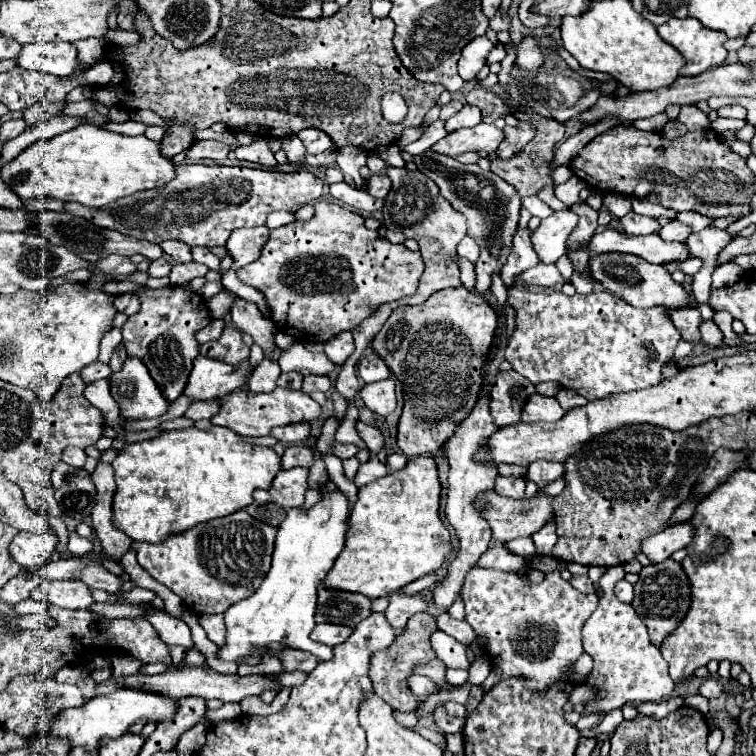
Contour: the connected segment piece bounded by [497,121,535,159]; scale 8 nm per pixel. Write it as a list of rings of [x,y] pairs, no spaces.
[[[519,121],[519,127],[505,127],[505,139],[497,149],[499,159],[509,159],[517,155],[531,141],[531,135],[535,135],[535,129],[523,121]]]

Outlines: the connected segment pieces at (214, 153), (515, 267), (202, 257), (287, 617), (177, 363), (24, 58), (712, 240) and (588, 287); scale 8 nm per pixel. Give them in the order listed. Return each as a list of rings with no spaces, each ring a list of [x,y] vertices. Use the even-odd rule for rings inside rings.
[[[197,141],[189,153],[187,159],[199,161],[199,159],[213,159],[213,161],[225,161],[229,153],[229,145],[221,141]]]
[[[517,227],[515,231],[515,239],[513,239],[513,247],[511,253],[507,257],[507,263],[501,269],[501,277],[505,281],[507,287],[515,287],[519,283],[515,283],[515,277],[519,273],[523,273],[529,267],[535,267],[539,263],[531,241],[529,241],[529,227]]]
[[[191,247],[191,251],[193,251],[193,261],[195,263],[203,263],[203,265],[207,265],[209,269],[213,269],[213,271],[219,271],[219,257],[215,257],[209,249],[205,249],[205,247]]]
[[[321,485],[321,499],[311,509],[287,509],[283,523],[277,527],[273,563],[255,595],[235,603],[225,613],[227,643],[219,647],[219,657],[239,663],[243,655],[259,653],[273,641],[285,643],[293,649],[309,651],[319,661],[333,657],[333,647],[311,641],[309,633],[315,627],[317,587],[333,567],[335,559],[343,551],[345,531],[349,519],[349,501],[337,489],[331,491]]]
[[[163,287],[163,289],[141,289],[139,291],[141,309],[131,315],[123,325],[123,343],[127,355],[137,357],[149,369],[149,375],[159,383],[167,401],[173,403],[185,389],[193,359],[199,355],[199,345],[195,341],[195,331],[211,323],[211,313],[203,297],[185,287]]]
[[[29,43],[15,57],[17,67],[67,77],[79,67],[77,49],[71,43]]]
[[[705,227],[703,231],[693,233],[687,239],[687,245],[693,253],[693,257],[703,259],[703,303],[709,297],[709,281],[711,281],[711,271],[715,271],[715,267],[719,267],[719,251],[723,251],[723,247],[727,247],[727,243],[731,243],[733,235],[727,233],[725,229],[717,229],[717,227]]]
[[[587,269],[585,273],[573,273],[571,283],[577,289],[577,293],[591,293],[593,291],[593,285],[595,285],[595,279],[591,277],[591,273]]]

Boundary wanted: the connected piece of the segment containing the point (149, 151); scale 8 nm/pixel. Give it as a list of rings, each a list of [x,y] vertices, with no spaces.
[[[81,123],[63,135],[27,147],[11,163],[3,165],[1,177],[21,199],[51,197],[87,207],[105,207],[119,197],[165,185],[175,177],[175,163],[163,157],[159,143],[145,135],[129,137]]]

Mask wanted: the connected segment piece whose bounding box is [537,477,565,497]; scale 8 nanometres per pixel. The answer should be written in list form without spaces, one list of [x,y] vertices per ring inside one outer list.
[[[561,477],[561,479],[557,479],[557,481],[547,483],[547,487],[545,487],[545,489],[539,489],[537,495],[551,495],[551,497],[555,497],[555,495],[559,495],[559,493],[563,491],[563,487],[565,487],[565,479]]]

